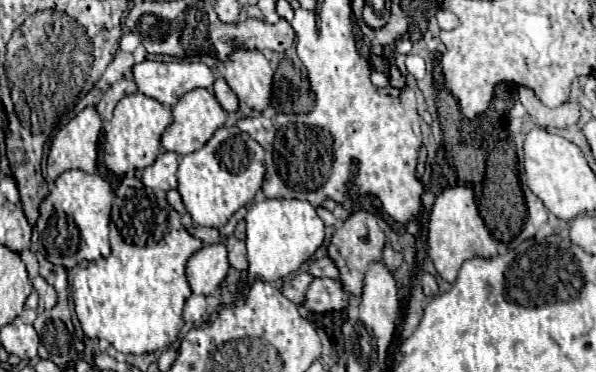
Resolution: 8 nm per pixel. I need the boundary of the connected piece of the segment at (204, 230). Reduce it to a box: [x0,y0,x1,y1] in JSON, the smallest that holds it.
[181,213,225,243]

